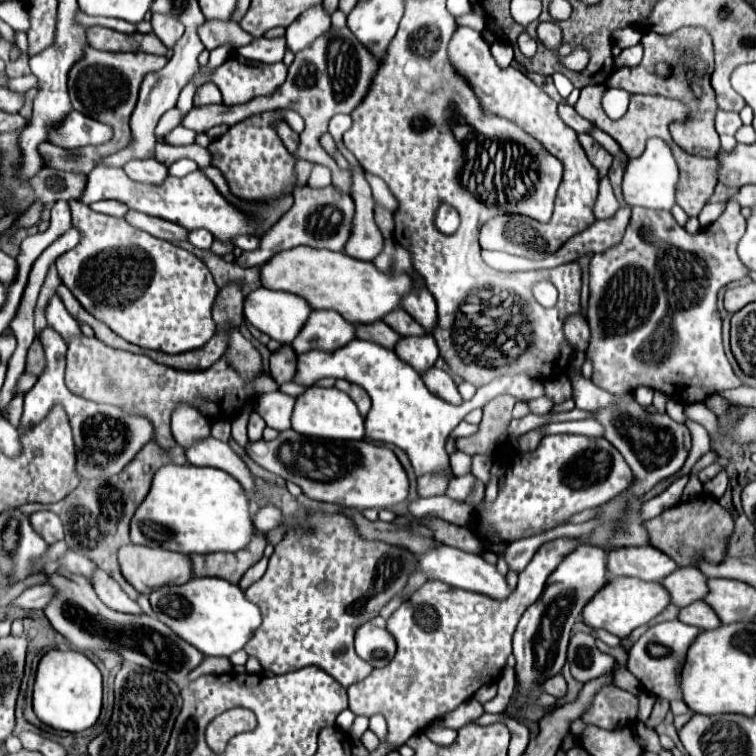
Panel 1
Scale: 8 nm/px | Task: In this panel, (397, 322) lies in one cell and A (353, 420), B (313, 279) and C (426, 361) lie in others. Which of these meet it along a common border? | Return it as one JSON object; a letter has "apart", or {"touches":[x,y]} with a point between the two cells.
{"A":"apart","B":{"touches":[390,312]},"C":{"touches":[413,337]}}

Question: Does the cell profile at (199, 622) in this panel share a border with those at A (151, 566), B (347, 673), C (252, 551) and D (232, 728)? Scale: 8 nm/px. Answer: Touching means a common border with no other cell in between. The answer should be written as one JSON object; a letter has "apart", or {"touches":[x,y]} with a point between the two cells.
{"A":{"touches":[171,585]},"B":{"touches":[260,612]},"C":{"touches":[219,577]},"D":"apart"}

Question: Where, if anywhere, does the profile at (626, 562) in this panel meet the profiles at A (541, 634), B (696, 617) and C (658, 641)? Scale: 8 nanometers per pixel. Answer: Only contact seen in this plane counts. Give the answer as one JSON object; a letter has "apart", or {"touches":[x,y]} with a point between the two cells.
{"A":{"touches":[607,564]},"B":"apart","C":"apart"}

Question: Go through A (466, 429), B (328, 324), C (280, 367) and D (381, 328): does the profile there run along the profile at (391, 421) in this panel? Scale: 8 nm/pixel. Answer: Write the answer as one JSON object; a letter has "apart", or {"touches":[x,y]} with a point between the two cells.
{"A":{"touches":[456,426]},"B":{"touches":[327,350]},"C":{"touches":[296,368]},"D":{"touches":[375,343]}}

